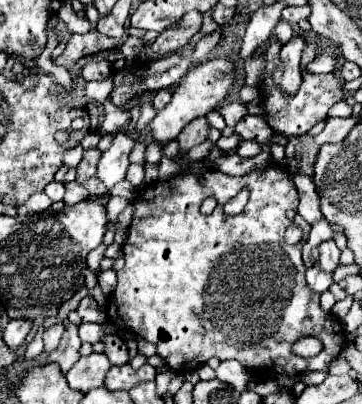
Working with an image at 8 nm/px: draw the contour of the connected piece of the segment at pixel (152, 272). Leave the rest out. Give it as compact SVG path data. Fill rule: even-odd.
M272 164L264 170L254 170L246 176L228 176L228 174L222 174L220 170L208 170L204 172L202 176L194 176L194 174L184 174L184 176L178 176L174 178L172 182L166 182L166 184L154 184L154 186L148 186L136 200L134 204L134 218L132 218L132 224L128 226L128 236L126 236L126 242L122 246L122 252L124 252L124 260L126 260L126 266L118 272L118 286L116 290L110 294L108 298L108 306L106 306L106 314L110 318L110 322L124 330L124 332L134 332L134 334L140 334L144 340L152 342L158 350L158 356L166 360L168 368L178 372L178 374L188 374L188 372L194 372L198 366L202 366L206 360L210 360L212 356L218 358L218 360L238 360L242 366L246 366L248 370L254 370L254 372L272 372L276 370L276 374L272 376L278 376L278 374L302 374L302 372L310 372L310 370L320 370L320 372L328 372L328 364L342 352L344 348L344 342L346 342L346 336L342 336L342 324L338 324L336 316L330 314L330 312L324 312L320 308L320 294L312 292L306 284L306 266L302 262L302 246L306 244L308 240L308 234L310 234L310 224L296 212L298 208L298 192L290 180L290 174L286 174L280 166ZM242 188L248 188L250 190L250 200L246 204L246 208L236 214L236 216L226 216L222 212L222 206L232 200ZM204 198L216 198L218 206L216 210L210 214L210 216L202 216L200 214L200 204ZM292 220L304 230L304 240L296 246L288 246L284 242L284 230L292 224ZM306 336L314 336L322 342L322 352L314 358L300 358L300 356L294 356L292 352L292 346L296 340L300 338L306 338Z

